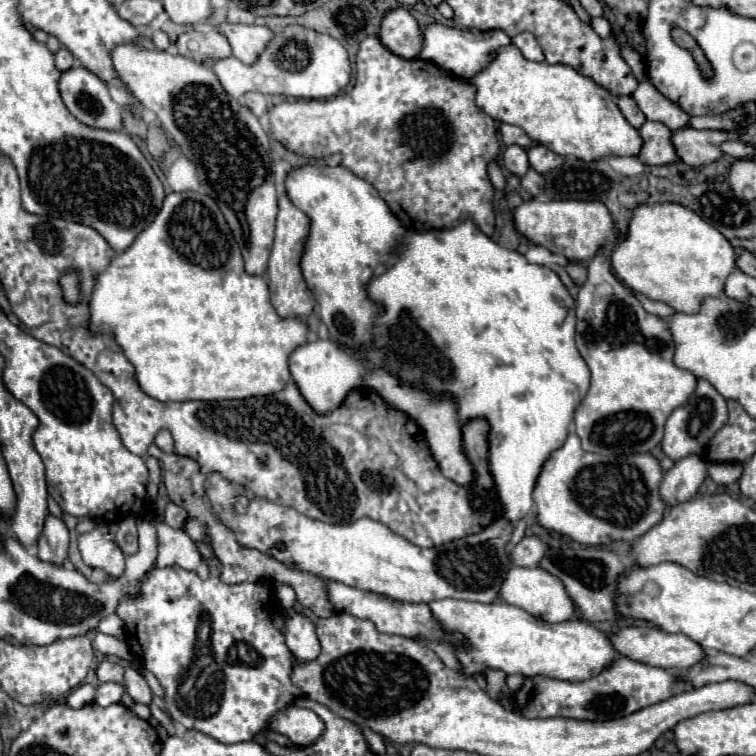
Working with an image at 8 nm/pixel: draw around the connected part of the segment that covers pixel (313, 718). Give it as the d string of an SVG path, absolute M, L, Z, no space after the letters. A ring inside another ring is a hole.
M290 705L272 717L270 729L288 735L298 747L308 747L314 739L318 739L318 735L322 735L324 723L314 711Z

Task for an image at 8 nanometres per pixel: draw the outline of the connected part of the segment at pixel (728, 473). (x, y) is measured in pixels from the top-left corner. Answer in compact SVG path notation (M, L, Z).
M710 463L708 475L718 485L730 485L740 479L742 463Z

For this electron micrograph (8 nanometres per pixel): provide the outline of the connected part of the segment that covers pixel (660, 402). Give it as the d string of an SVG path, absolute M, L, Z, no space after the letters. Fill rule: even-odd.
M600 249L594 259L590 261L588 265L588 281L580 287L580 293L578 293L578 305L576 305L576 345L578 345L578 351L582 355L582 359L586 361L588 369L590 369L590 389L586 393L586 397L582 399L582 403L578 405L576 413L574 413L574 423L576 423L576 433L578 437L582 439L582 447L584 451L592 451L592 453L602 453L602 455L630 455L630 453L648 453L652 451L656 445L660 445L662 441L662 435L664 435L664 423L666 419L670 417L670 413L676 409L676 407L682 407L682 403L686 403L686 399L690 399L690 395L694 393L694 387L698 383L696 375L686 371L686 369L680 369L676 363L674 363L674 337L672 337L672 331L670 327L666 327L666 321L662 317L656 317L656 315L650 315L644 311L642 303L636 299L634 291L630 287L626 287L614 273L612 273L612 267L610 267L610 261L606 259L606 251Z

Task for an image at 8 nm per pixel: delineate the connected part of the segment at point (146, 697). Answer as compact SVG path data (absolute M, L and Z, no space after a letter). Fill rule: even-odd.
M110 657L112 661L120 663L124 669L126 669L126 693L130 693L130 697L136 701L136 703L144 703L144 705L150 705L152 703L152 691L148 687L148 683L142 679L140 673L136 673L126 661L118 659L118 657Z

